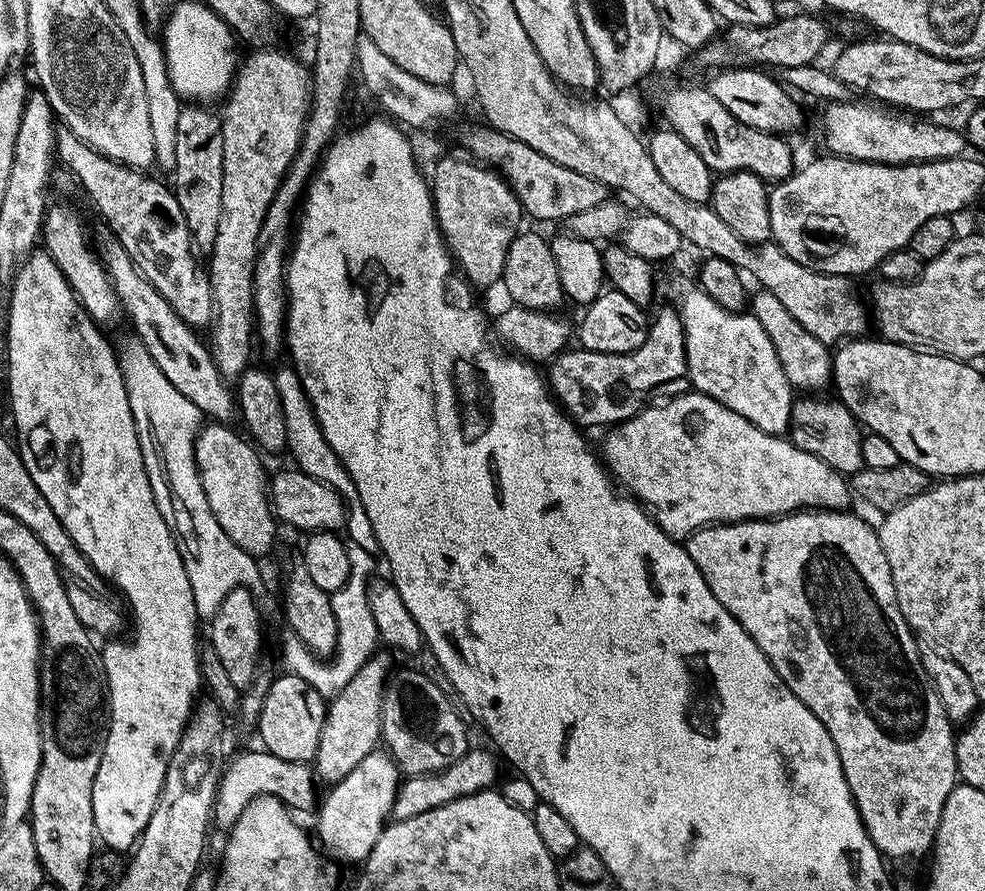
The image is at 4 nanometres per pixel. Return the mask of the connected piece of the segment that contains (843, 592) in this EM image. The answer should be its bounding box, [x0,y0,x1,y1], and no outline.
[686,510,958,860]

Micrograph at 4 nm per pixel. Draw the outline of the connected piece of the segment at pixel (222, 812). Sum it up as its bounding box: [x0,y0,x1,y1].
[215,750,318,830]

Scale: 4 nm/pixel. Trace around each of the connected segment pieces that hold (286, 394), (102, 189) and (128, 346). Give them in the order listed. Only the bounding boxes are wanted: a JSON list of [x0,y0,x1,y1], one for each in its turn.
[[273,366,376,553],[56,127,216,329],[118,338,260,621]]

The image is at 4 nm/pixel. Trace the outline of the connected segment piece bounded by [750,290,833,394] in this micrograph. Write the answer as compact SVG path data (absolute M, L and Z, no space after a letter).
M763 290L757 291L750 300L750 314L758 318L758 326L766 330L766 338L774 345L774 354L778 354L778 362L782 362L782 374L791 382L793 389L800 394L820 394L823 388L833 383L832 358L829 345L822 343L810 330L802 325L786 311L786 306L774 298L774 294Z

